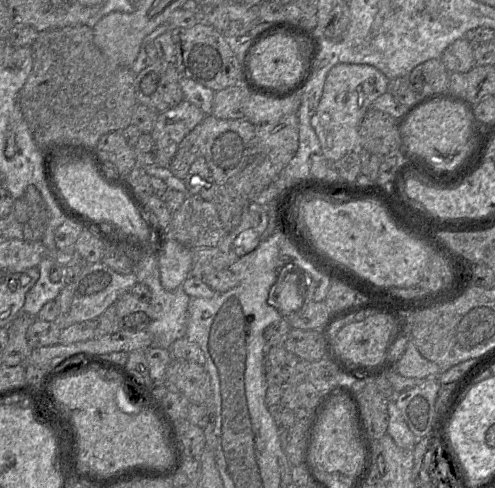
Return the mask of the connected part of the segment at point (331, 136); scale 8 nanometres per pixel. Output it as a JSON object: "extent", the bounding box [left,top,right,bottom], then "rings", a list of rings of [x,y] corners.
{"extent":[311,63,389,162],"rings":[[[341,63],[329,71],[322,96],[311,118],[320,142],[321,153],[329,162],[336,162],[360,148],[359,124],[373,102],[387,92],[389,79],[377,68],[368,64]]]}

